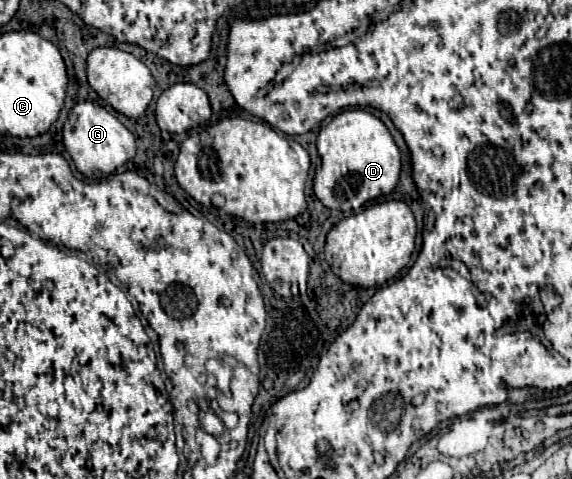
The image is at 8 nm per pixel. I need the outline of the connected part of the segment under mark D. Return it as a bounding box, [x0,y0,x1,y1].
[313,109,401,213]

